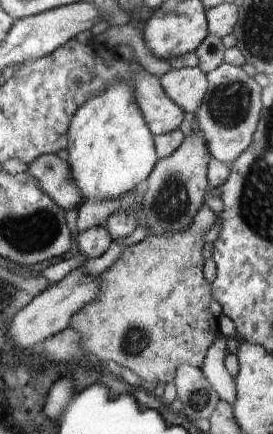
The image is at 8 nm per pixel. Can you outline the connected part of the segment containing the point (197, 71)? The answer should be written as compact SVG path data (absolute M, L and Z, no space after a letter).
M199 67L173 69L159 80L168 98L186 113L196 113L209 86L206 73Z

